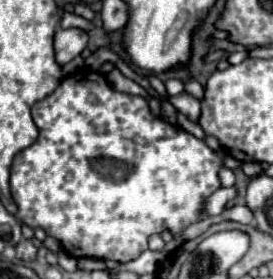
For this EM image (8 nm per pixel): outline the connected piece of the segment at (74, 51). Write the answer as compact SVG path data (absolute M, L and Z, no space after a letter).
M60 29L54 37L54 51L56 61L60 65L70 63L74 57L82 53L82 49L88 45L88 33L82 29Z

